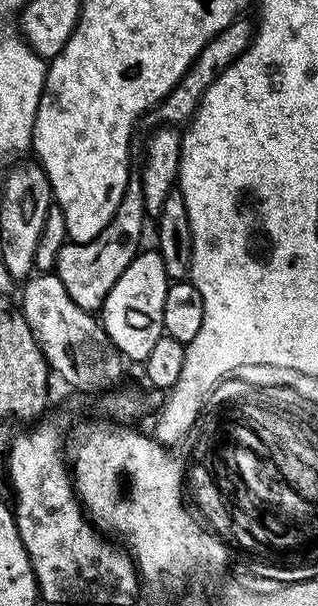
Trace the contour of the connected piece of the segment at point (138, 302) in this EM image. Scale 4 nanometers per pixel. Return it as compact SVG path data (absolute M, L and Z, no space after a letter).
M139 250L137 257L128 265L128 269L120 273L120 281L112 285L112 293L108 293L100 312L102 328L114 342L114 348L118 350L119 355L127 360L146 360L148 353L152 353L156 341L160 341L164 333L162 330L164 297L168 286L164 273L164 261L158 255L157 250L146 250Z

